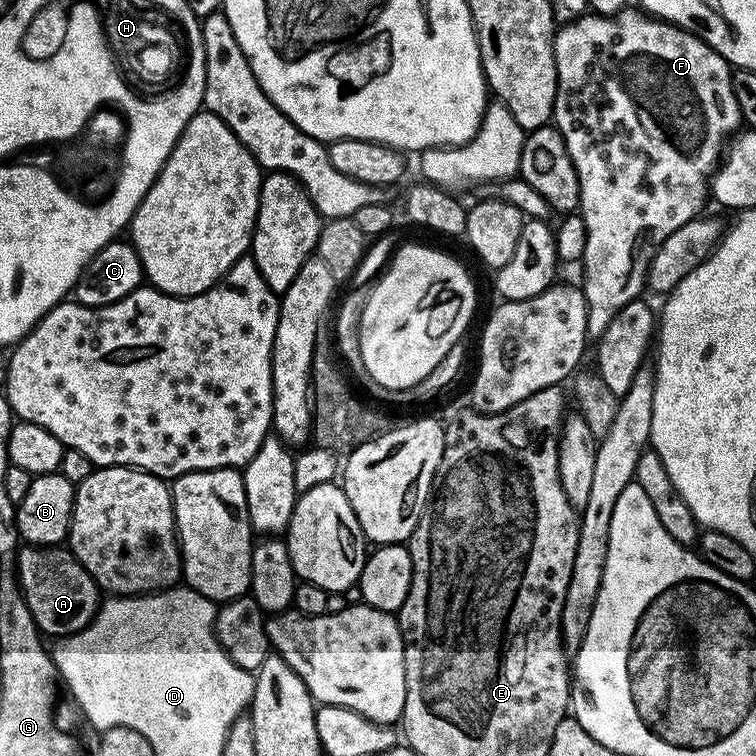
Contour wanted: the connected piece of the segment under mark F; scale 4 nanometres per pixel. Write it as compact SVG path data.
M629 6L613 16L597 16L586 14L574 22L557 27L552 42L554 58L556 59L556 97L552 107L552 120L558 131L564 135L566 150L576 167L580 183L580 207L578 215L586 222L586 250L582 267L584 267L584 284L582 291L588 309L586 310L586 326L589 337L599 338L614 322L614 314L622 310L630 302L641 299L648 282L648 267L662 242L678 230L678 226L686 226L695 216L705 211L704 203L710 200L710 177L716 171L726 141L741 127L738 98L734 98L732 85L733 69L706 42L702 42L694 34L682 30L665 20L658 20L643 10Z

